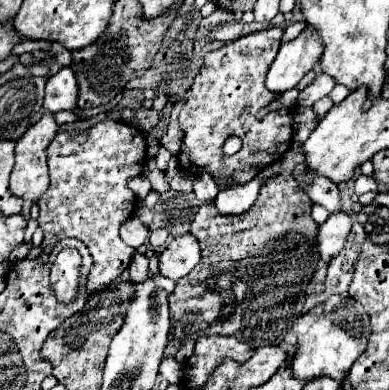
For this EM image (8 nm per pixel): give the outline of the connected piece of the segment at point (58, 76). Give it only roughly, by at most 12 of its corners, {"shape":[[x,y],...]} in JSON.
{"shape":[[69,67],[49,77],[43,110],[71,111],[77,103],[77,81]]}

